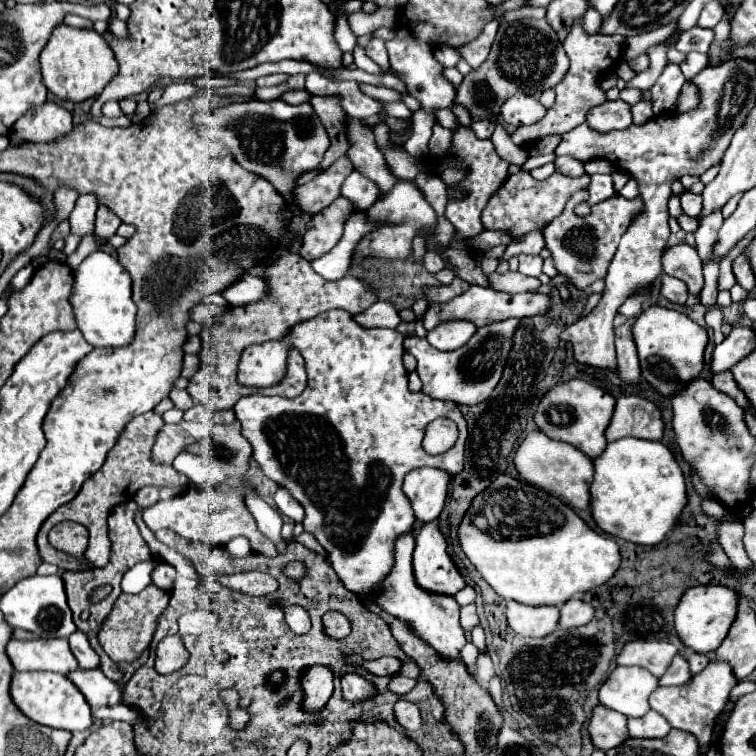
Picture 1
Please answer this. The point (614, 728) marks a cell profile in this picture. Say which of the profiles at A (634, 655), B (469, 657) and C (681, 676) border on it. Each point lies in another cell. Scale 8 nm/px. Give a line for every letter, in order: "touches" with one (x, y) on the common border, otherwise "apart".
A: apart
B: apart
C: apart

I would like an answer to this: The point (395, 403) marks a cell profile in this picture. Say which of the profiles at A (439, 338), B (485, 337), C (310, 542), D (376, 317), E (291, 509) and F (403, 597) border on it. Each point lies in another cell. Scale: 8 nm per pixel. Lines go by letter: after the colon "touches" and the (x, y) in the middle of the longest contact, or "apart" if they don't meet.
A: apart
B: touches (438, 398)
C: touches (318, 541)
D: touches (371, 328)
E: touches (296, 500)
F: touches (393, 559)

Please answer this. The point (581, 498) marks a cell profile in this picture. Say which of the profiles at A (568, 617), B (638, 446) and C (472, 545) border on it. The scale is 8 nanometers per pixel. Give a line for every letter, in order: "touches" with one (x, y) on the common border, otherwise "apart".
A: apart
B: touches (590, 485)
C: touches (539, 488)

